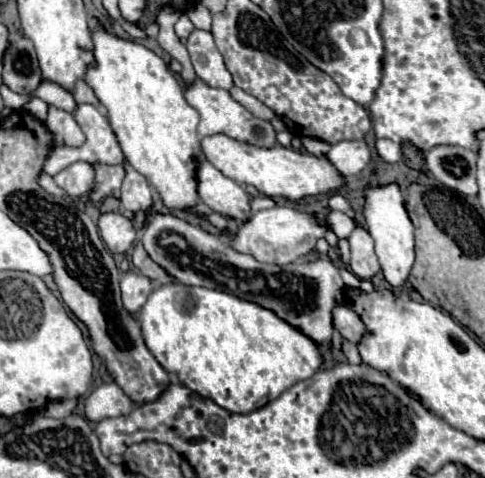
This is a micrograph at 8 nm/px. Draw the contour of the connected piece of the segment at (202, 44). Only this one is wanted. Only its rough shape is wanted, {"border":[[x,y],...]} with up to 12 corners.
{"border":[[194,29],[186,49],[198,79],[234,85],[210,31]]}

